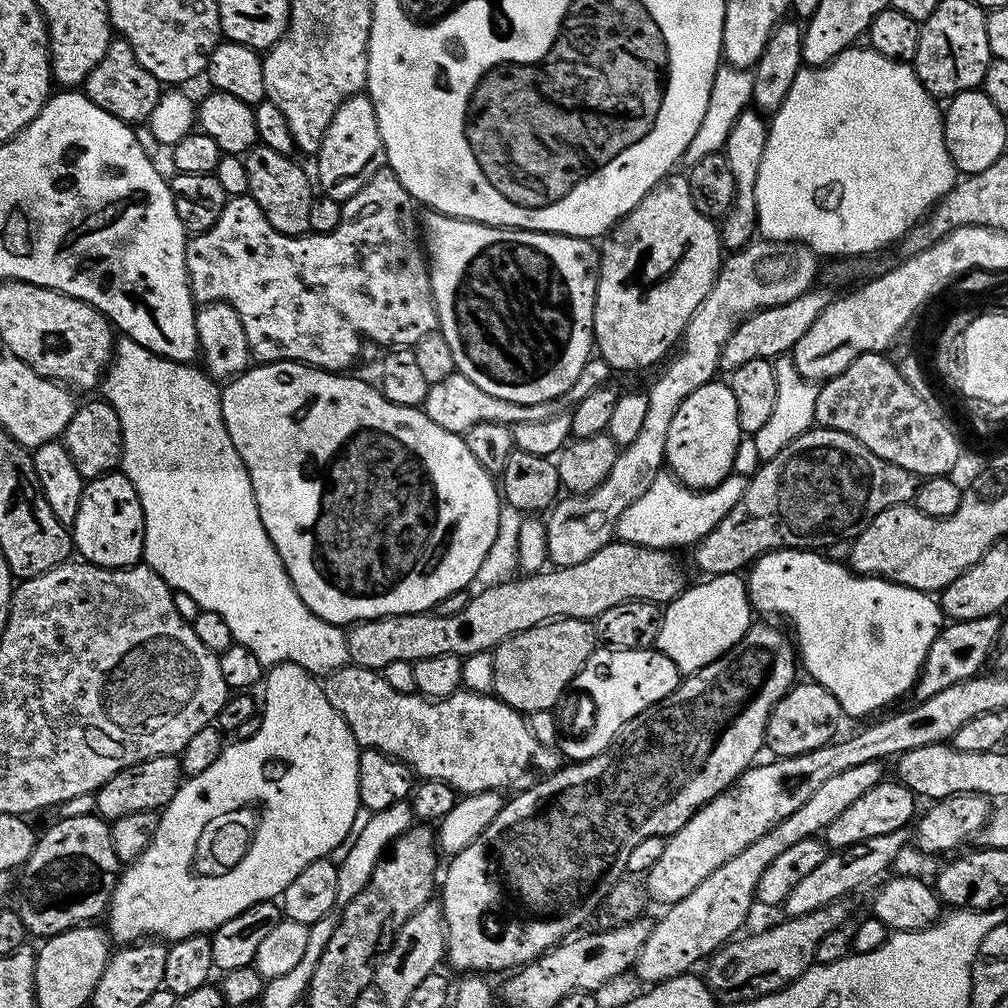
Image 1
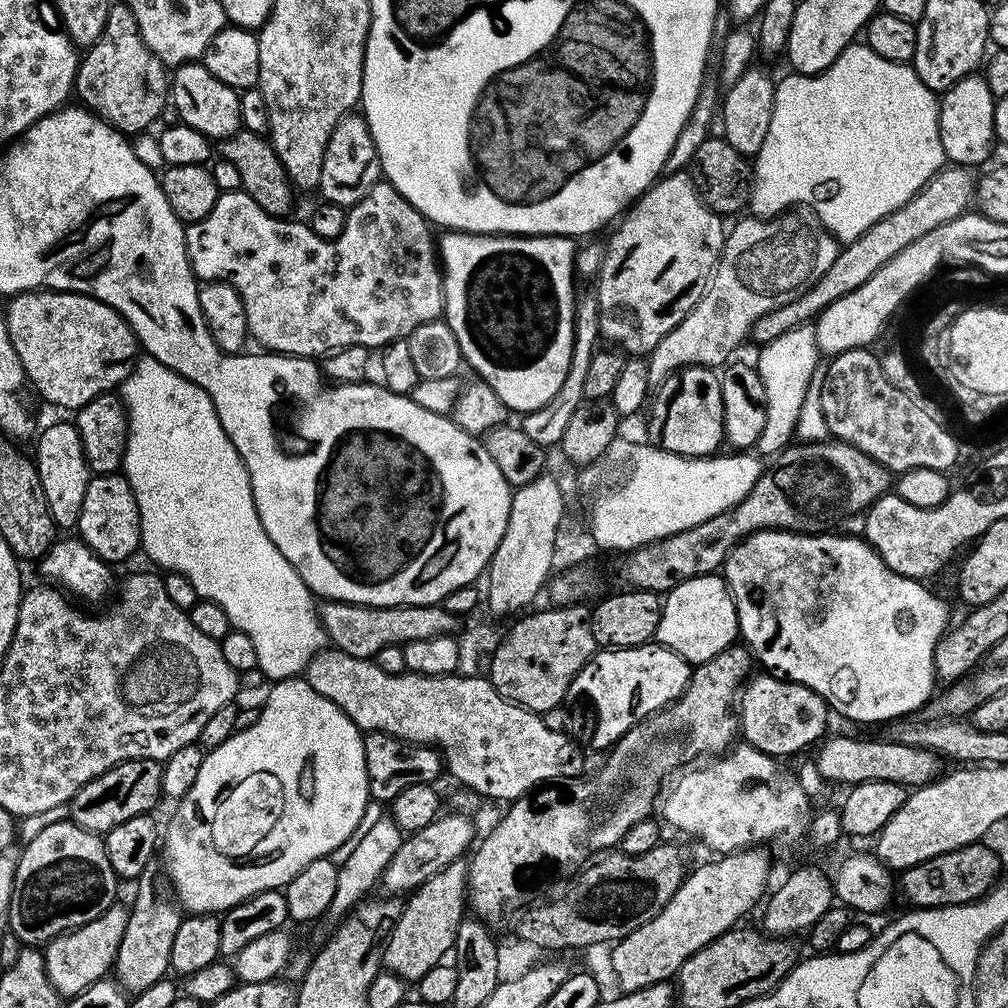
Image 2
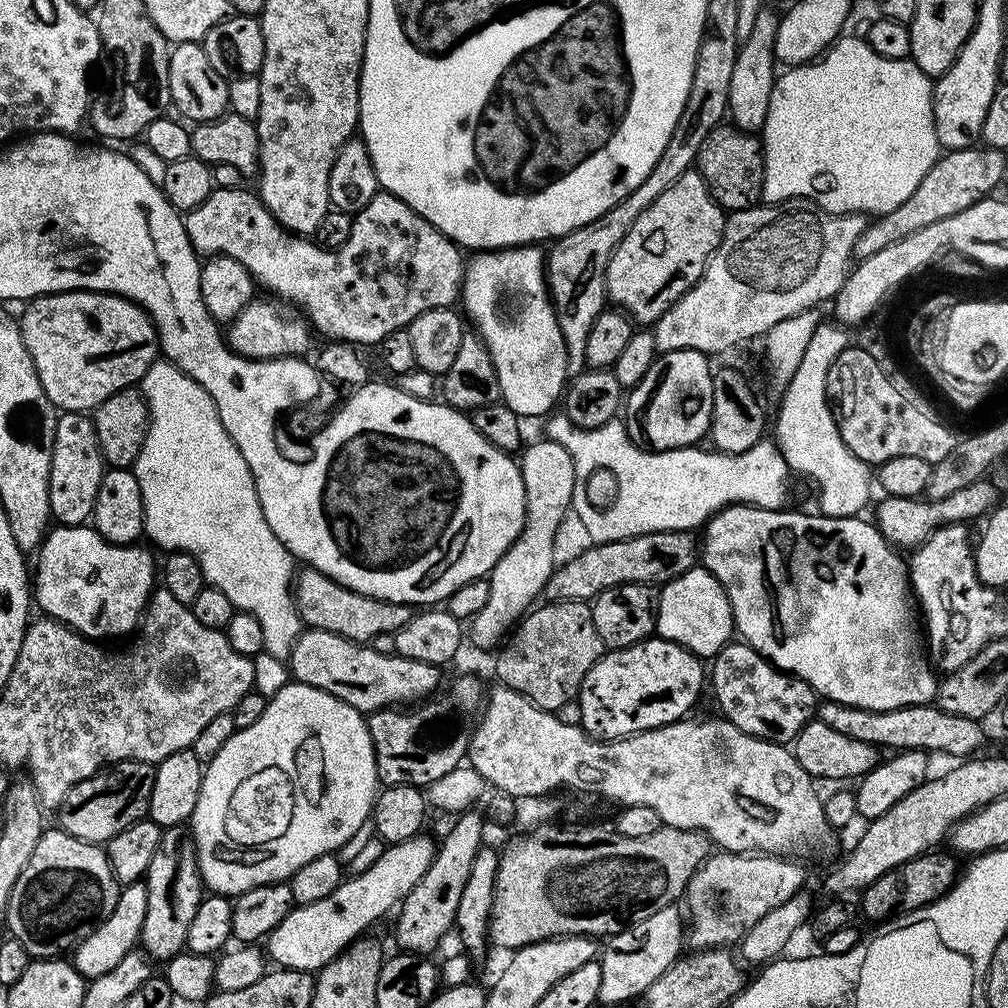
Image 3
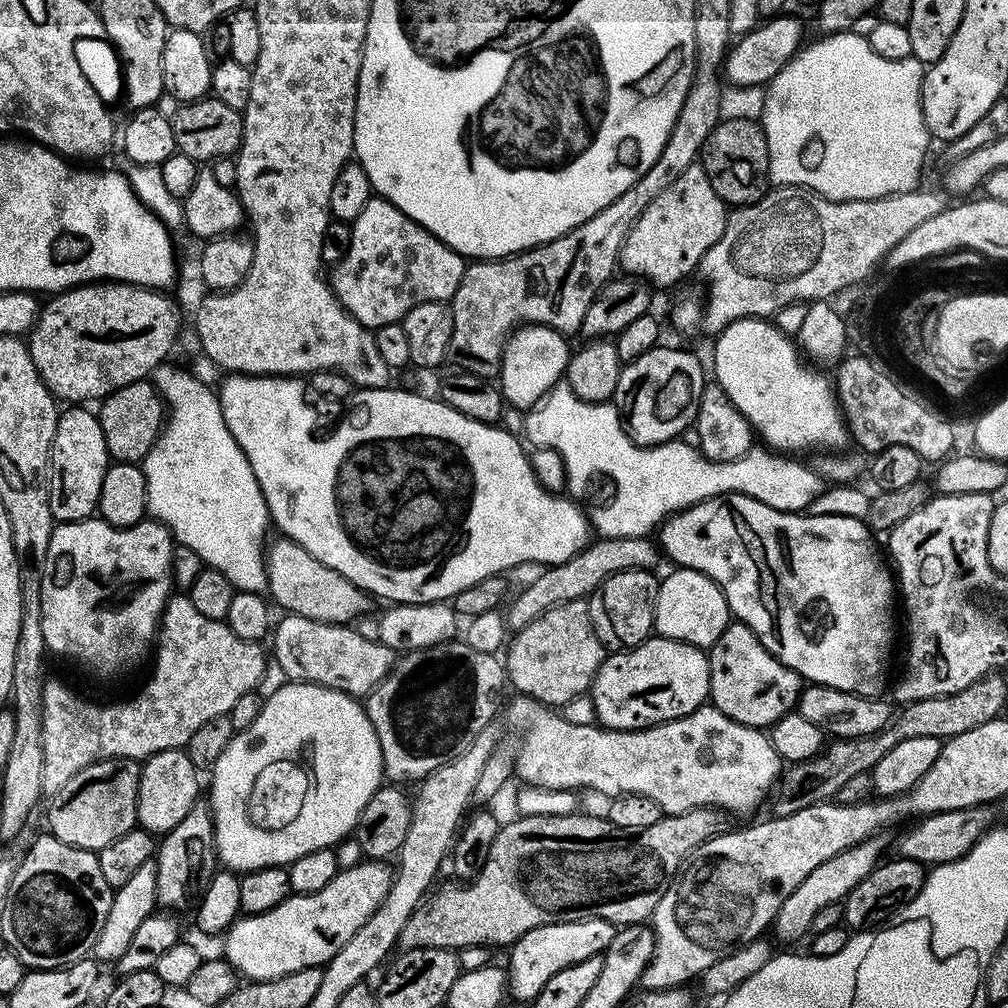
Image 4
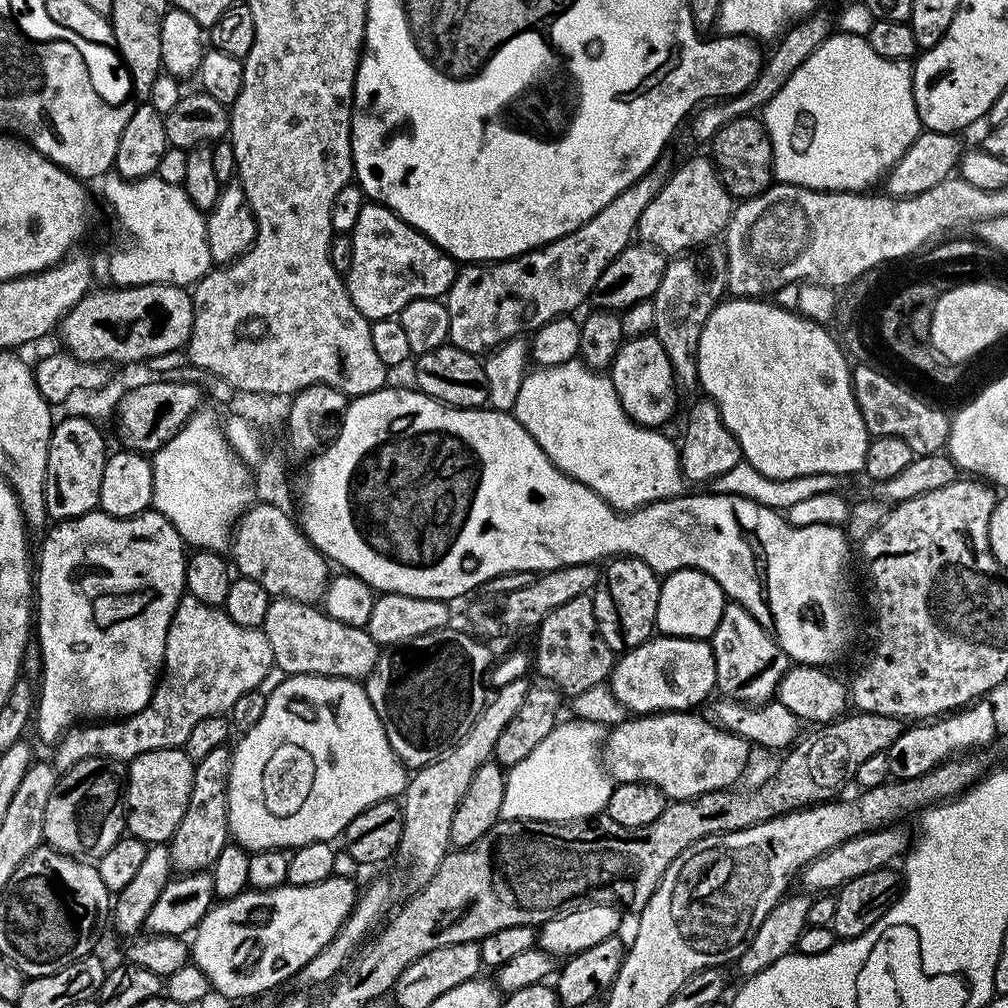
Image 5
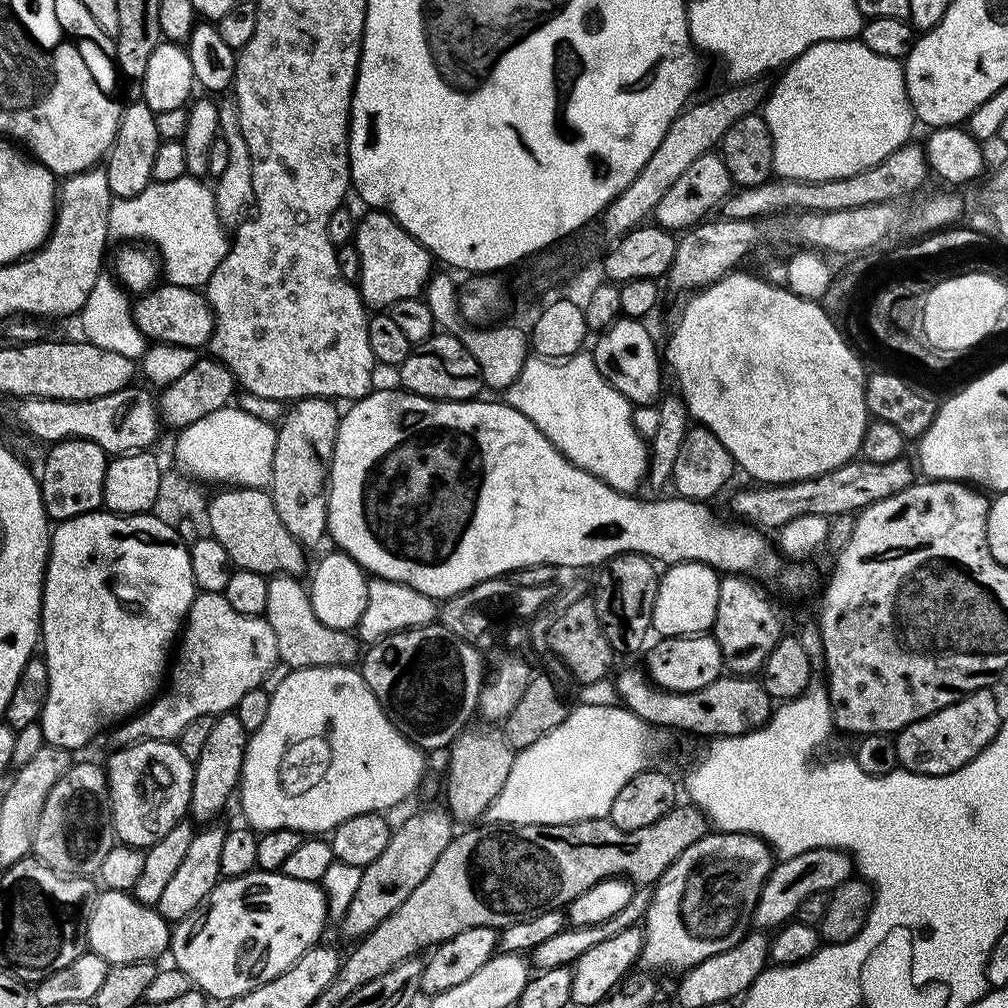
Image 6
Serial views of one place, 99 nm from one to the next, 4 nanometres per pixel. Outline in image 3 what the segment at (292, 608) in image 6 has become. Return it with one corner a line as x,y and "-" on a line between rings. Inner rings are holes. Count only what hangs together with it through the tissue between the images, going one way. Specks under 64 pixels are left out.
317,628
301,631
292,647
291,664
293,681
326,690
326,694
334,694
334,698
365,714
421,701
440,686
441,669
437,665
378,653
368,644
355,644
353,640

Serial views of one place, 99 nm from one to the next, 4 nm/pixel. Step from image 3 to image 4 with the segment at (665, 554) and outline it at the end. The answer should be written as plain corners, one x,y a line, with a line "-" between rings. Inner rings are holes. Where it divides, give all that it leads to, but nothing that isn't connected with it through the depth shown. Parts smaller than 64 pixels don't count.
631,536
630,538
593,539
588,545
575,552
566,562
545,567
520,593
513,595
506,604
506,623
513,633
522,631
534,618
546,614
559,604
582,600
592,595
610,574
618,574
622,570
652,570
662,560
662,553
655,539
648,536

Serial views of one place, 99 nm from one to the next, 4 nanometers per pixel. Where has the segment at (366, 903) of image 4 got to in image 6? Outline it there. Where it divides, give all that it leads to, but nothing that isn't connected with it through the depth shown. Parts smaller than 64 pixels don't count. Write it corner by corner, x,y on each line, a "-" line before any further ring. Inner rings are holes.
253,870
241,876
221,879
207,898
207,908
208,913
200,910
193,916
175,921
170,957
171,963
180,968
205,997
221,1002
237,1000
242,994
278,978
278,974
286,974
286,970
302,958
307,948
317,947
321,943
324,923
330,920
323,887
317,882
298,882
298,878
290,878
283,871

